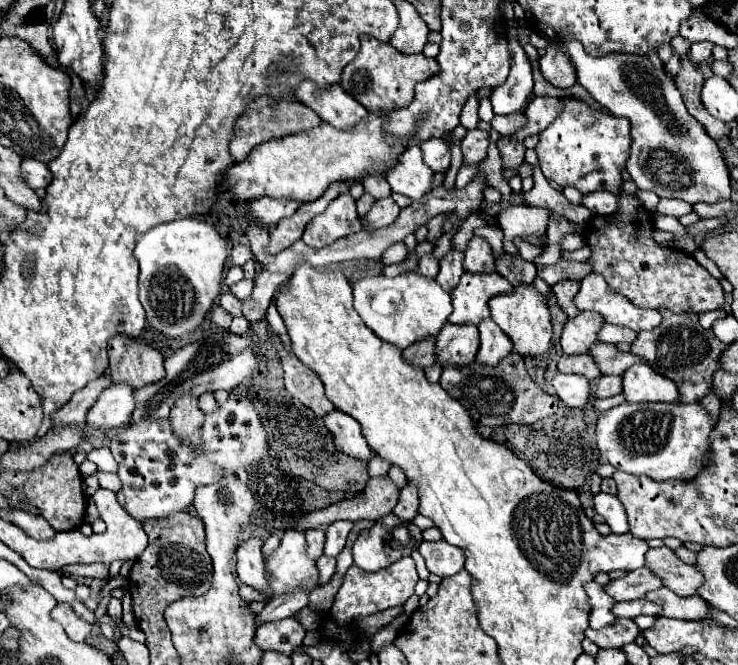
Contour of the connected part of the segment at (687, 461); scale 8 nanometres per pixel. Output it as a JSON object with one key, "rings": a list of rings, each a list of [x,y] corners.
{"rings":[[[624,402],[612,410],[600,414],[596,424],[596,440],[598,450],[606,462],[610,462],[616,470],[650,476],[652,480],[692,480],[702,470],[702,456],[708,452],[708,436],[712,432],[708,412],[698,404],[664,404],[664,402],[648,402],[648,404],[630,404]]]}

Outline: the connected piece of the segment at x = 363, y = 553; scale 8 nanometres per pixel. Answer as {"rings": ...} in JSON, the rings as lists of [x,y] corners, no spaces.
{"rings":[[[388,514],[382,520],[376,520],[376,524],[370,530],[362,530],[352,546],[354,564],[362,570],[376,572],[380,568],[390,566],[392,562],[400,560],[402,556],[410,556],[418,546],[422,544],[422,530],[414,522],[402,522],[396,514]]]}

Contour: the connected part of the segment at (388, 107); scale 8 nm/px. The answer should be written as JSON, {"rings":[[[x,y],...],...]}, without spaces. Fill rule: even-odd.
{"rings":[[[360,36],[362,48],[356,54],[356,58],[344,68],[340,86],[358,100],[368,112],[394,112],[398,108],[404,108],[412,102],[414,86],[418,82],[424,82],[440,72],[440,66],[434,58],[426,58],[424,54],[402,54],[396,52],[390,44],[382,44],[372,36]]]}

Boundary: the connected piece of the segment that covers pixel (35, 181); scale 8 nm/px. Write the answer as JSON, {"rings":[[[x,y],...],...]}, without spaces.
{"rings":[[[26,158],[20,164],[20,176],[26,186],[30,188],[46,188],[52,182],[52,174],[44,162],[38,162],[34,158]]]}

